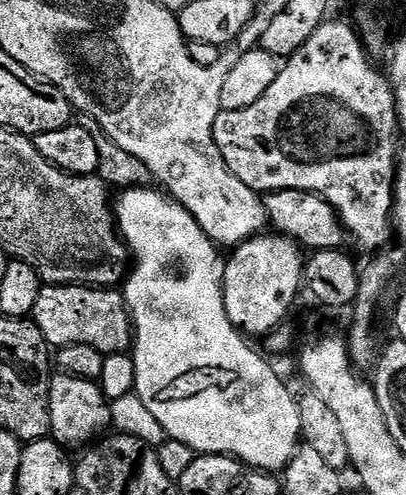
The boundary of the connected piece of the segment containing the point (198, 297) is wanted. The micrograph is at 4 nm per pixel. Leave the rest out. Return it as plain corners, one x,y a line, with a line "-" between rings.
153,186
126,187
120,194
122,196
118,200
116,197
115,200
115,227
126,249
131,250
131,267
123,281
123,297
133,321
131,355
135,368
133,386
136,396
141,399
143,406
147,406
147,410
151,410
151,414
155,414
159,426
163,426
168,439
187,442
187,446
191,446
194,453
232,456
240,460
242,464
248,464
251,468
260,468
262,472
280,473
288,466
289,459
297,451
301,440
301,423
299,422
297,401
294,393
290,392
288,383
277,377
276,370
264,360
266,357
260,351
257,353
249,345
252,343
237,331
231,318
227,318
223,290
221,289
221,280
225,277
225,265
223,256
217,253
220,252
218,245
214,244
209,235
198,226
197,219
177,200
166,195
164,191

